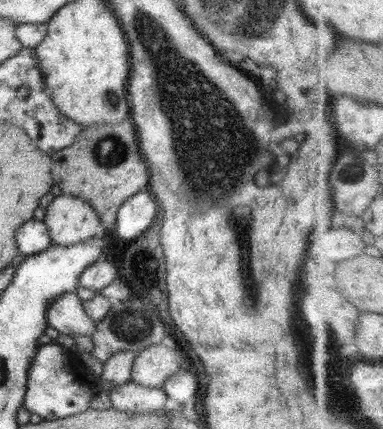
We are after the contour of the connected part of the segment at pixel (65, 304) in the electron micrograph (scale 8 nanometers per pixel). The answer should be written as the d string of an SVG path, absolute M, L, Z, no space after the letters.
M75 291L53 299L45 315L47 324L65 335L93 335L97 322L85 312L82 302Z

